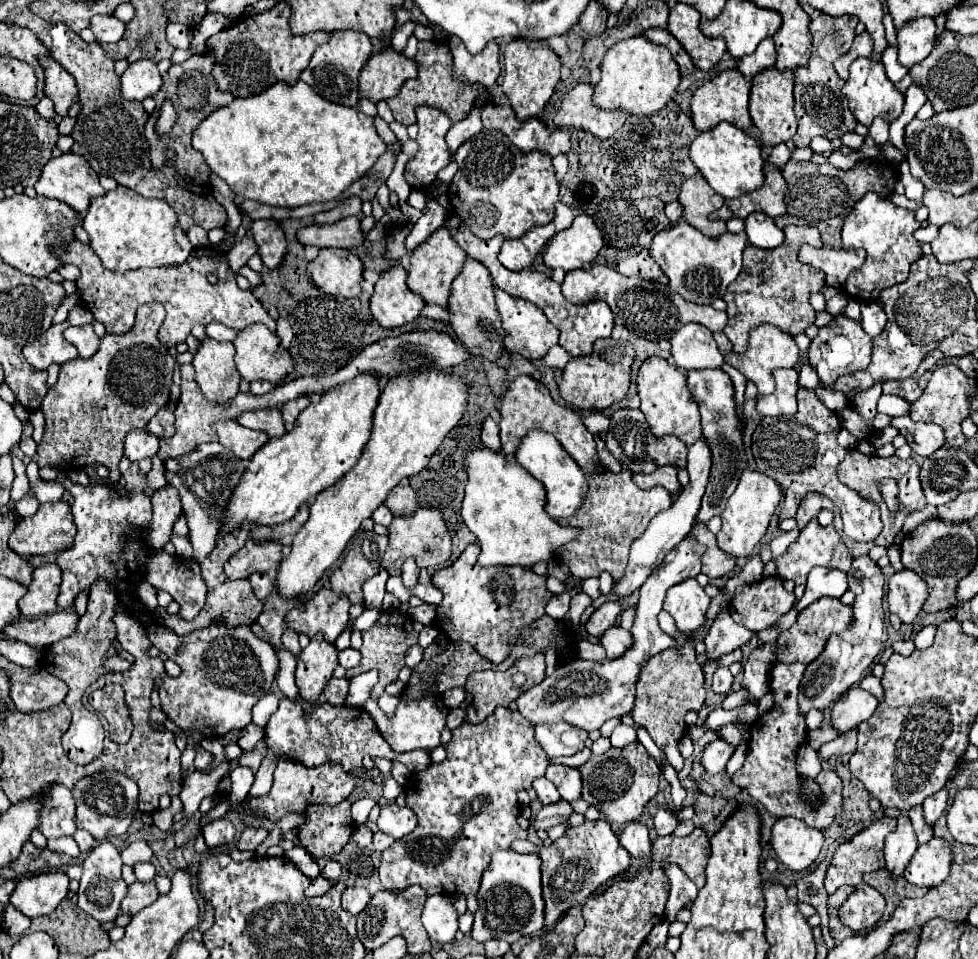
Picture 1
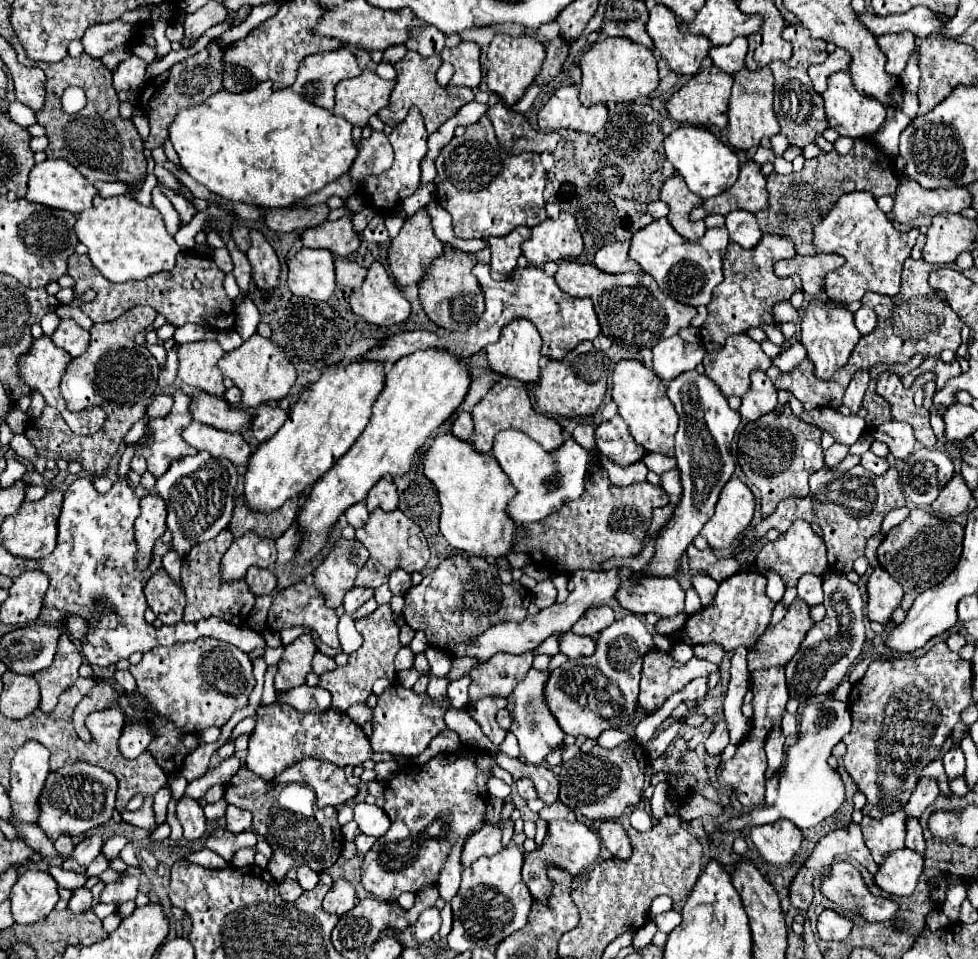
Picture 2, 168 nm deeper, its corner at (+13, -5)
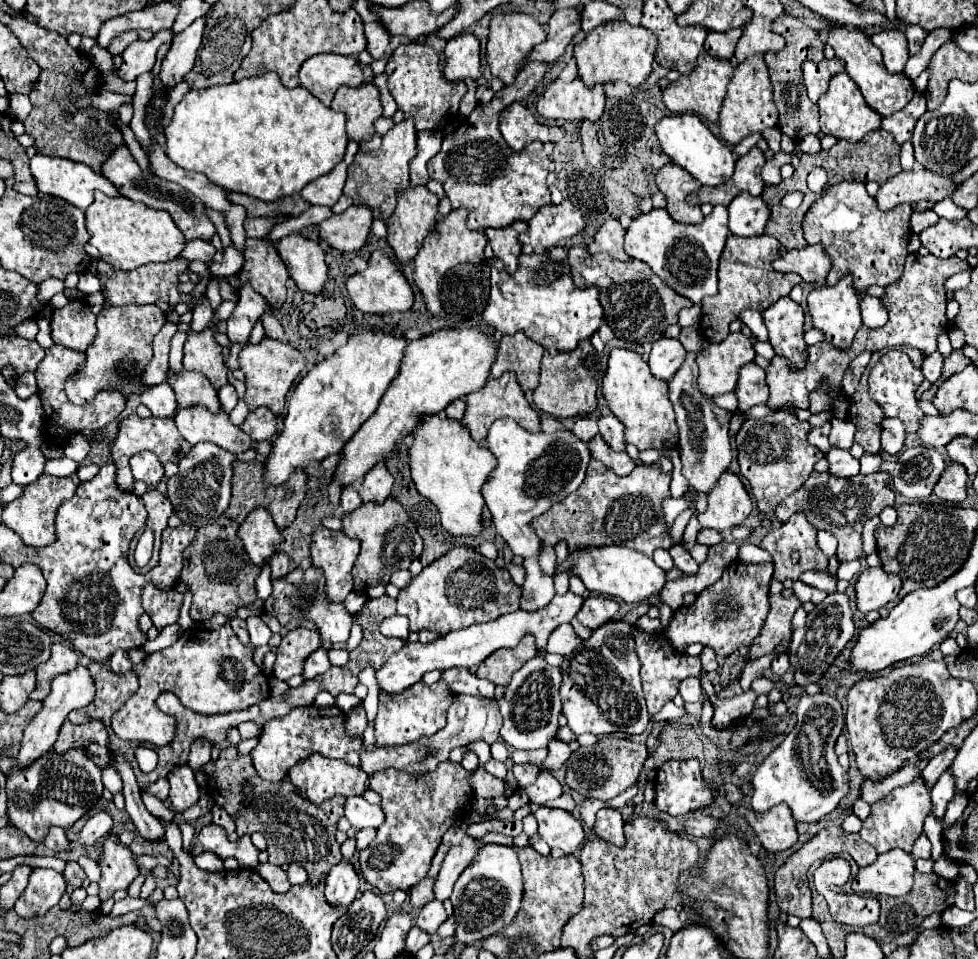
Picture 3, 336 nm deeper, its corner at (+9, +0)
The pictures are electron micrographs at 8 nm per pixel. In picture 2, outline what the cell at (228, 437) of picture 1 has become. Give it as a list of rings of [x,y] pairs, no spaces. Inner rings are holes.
[[[191,421],[191,425],[183,429],[181,437],[197,451],[209,451],[213,457],[227,457],[233,465],[247,467],[251,447],[239,433],[219,431],[211,425]]]

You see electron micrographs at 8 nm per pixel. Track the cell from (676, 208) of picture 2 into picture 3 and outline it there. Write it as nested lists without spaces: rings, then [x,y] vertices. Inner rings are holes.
[[[667,164],[657,172],[657,188],[665,194],[667,198],[667,212],[671,214],[673,220],[681,224],[701,224],[703,212],[699,206],[687,206],[685,198],[701,188],[689,172],[685,172],[677,164]]]

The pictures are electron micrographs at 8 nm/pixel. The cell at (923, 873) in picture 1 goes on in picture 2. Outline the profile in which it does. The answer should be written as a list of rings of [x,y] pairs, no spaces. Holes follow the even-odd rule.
[[[899,849],[899,851],[889,853],[889,857],[883,861],[883,865],[879,865],[879,871],[873,875],[873,881],[881,891],[885,891],[889,895],[905,897],[915,891],[915,885],[917,885],[921,873],[923,873],[923,859],[911,849]]]

